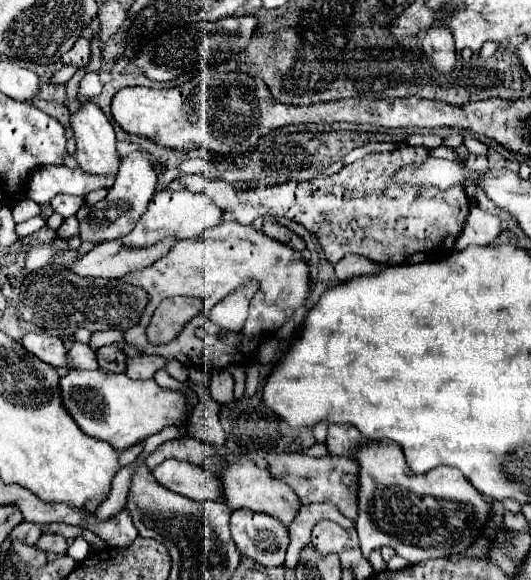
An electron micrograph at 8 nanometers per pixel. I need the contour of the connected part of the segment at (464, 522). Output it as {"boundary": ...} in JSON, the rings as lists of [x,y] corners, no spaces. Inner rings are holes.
{"boundary":[[[364,440],[356,460],[360,462],[360,516],[356,530],[366,558],[382,546],[392,546],[398,556],[414,564],[430,558],[452,558],[470,548],[490,520],[492,504],[456,468],[438,466],[416,476],[406,466],[402,448],[386,440]]]}

